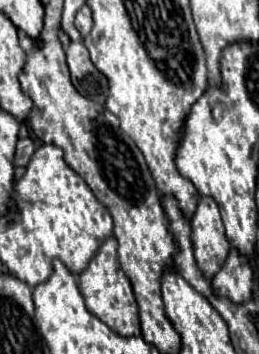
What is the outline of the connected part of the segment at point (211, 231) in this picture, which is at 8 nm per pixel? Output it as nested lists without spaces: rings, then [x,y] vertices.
[[[199,197],[197,209],[191,217],[191,229],[195,261],[207,277],[213,277],[229,253],[229,241],[225,237],[219,207],[211,197]]]

